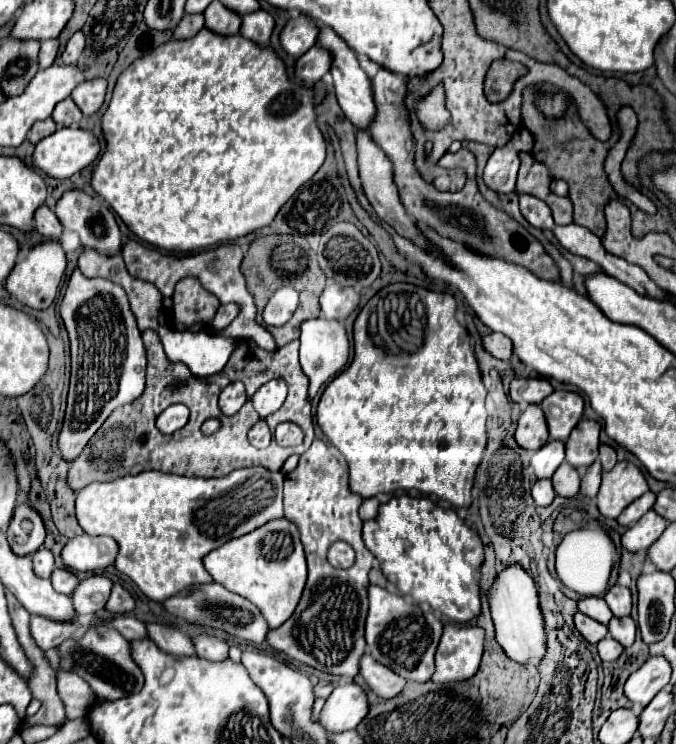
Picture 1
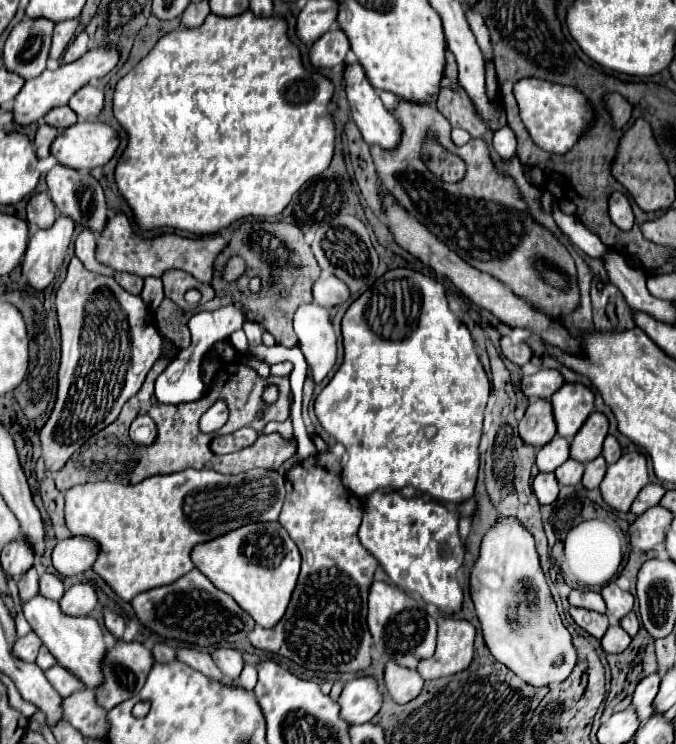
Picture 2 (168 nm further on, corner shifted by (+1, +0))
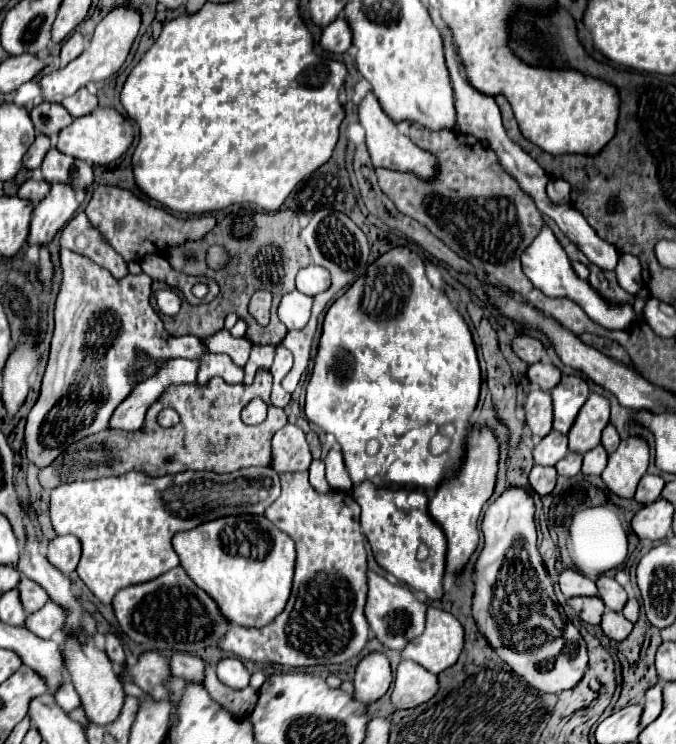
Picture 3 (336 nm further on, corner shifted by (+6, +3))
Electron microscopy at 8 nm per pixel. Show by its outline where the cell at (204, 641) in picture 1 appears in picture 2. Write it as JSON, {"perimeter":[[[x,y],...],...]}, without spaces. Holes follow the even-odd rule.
{"perimeter":[[[219,647],[211,653],[215,665],[221,669],[221,673],[229,679],[237,679],[241,669],[243,669],[243,657],[237,649],[231,647]]]}

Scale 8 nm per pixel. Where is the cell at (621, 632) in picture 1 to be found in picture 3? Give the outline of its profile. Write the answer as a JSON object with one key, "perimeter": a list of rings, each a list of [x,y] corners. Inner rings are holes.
{"perimeter":[[[628,598],[622,614],[624,614],[630,622],[636,622],[636,620],[638,620],[638,614],[640,614],[640,604],[638,604],[638,600],[636,600],[636,598]]]}

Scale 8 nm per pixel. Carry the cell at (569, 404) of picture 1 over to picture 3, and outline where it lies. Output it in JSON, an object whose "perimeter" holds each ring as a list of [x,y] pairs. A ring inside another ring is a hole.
{"perimeter":[[[576,374],[562,376],[560,384],[552,388],[552,402],[554,402],[554,430],[568,434],[570,426],[576,420],[582,404],[588,400],[590,390],[584,378]]]}

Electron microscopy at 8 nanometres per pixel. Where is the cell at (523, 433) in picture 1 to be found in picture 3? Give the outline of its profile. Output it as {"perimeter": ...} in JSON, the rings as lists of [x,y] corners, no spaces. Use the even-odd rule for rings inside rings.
{"perimeter":[[[532,390],[526,404],[526,420],[528,428],[536,438],[544,438],[552,430],[552,400],[548,392]]]}

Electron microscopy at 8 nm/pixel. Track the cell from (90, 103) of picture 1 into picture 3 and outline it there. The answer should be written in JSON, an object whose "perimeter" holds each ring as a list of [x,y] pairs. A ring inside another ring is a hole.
{"perimeter":[[[80,88],[80,92],[76,92],[74,96],[64,98],[64,100],[62,100],[62,106],[64,106],[74,118],[80,118],[80,116],[90,114],[90,112],[98,106],[98,98],[92,96],[86,88]]]}

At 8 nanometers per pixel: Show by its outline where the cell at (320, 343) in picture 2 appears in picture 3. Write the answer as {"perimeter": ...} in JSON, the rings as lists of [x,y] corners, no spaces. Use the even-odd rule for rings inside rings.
{"perimeter":[[[292,290],[282,296],[278,304],[278,318],[286,328],[304,328],[310,318],[312,298],[304,296],[298,290]]]}

